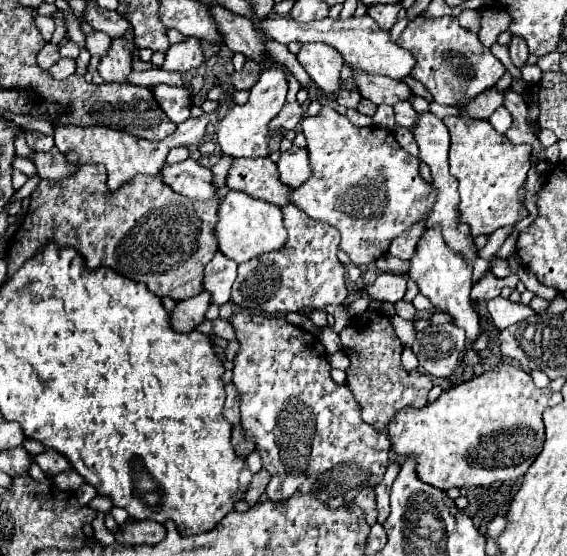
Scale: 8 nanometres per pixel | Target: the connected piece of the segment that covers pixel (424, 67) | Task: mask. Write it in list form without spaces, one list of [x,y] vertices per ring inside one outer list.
[[[418,16],[406,26],[396,44],[408,52],[414,52],[416,66],[412,68],[412,78],[420,80],[438,104],[464,104],[476,94],[492,88],[506,72],[504,64],[490,52],[490,48],[480,44],[478,34],[462,28],[454,16]]]

